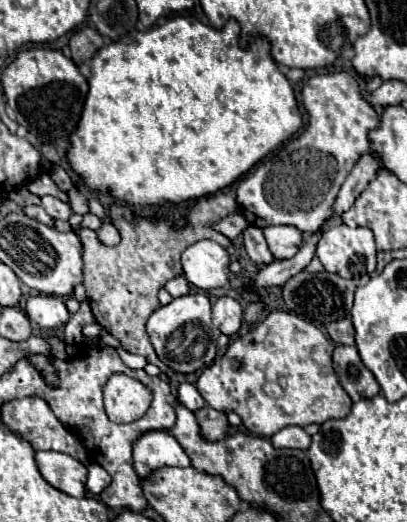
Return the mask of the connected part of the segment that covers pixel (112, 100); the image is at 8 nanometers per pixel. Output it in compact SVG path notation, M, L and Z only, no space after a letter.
M174 16L167 19L163 25L155 25L146 31L137 31L104 45L90 63L91 77L90 91L84 103L82 119L78 123L78 129L72 133L72 147L68 151L68 161L72 169L86 181L88 189L98 191L110 191L116 199L122 199L132 205L152 205L152 203L182 203L188 199L198 199L208 193L216 193L230 183L234 183L238 177L242 177L251 170L262 157L266 157L274 147L290 139L302 125L302 113L298 109L298 101L294 97L294 89L286 75L278 69L278 63L270 55L270 41L268 39L256 39L248 45L240 45L240 23L236 19L230 19L222 29L214 29L208 25L202 25L194 17Z

